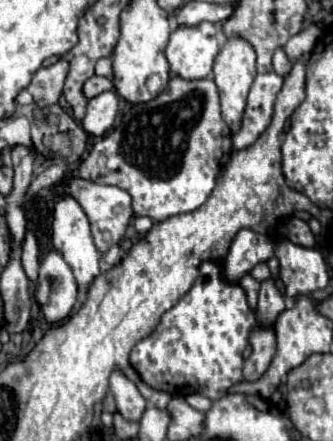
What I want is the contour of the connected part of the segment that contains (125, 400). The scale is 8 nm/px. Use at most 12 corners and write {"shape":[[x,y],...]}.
{"shape":[[121,370],[109,376],[117,412],[139,420],[147,402]]}

